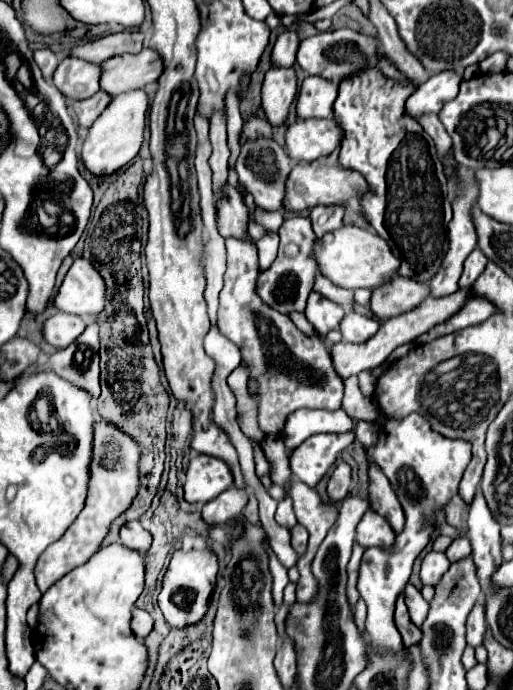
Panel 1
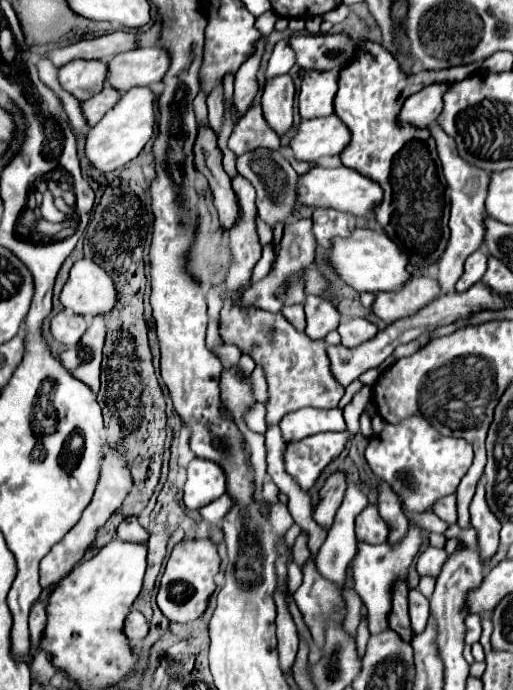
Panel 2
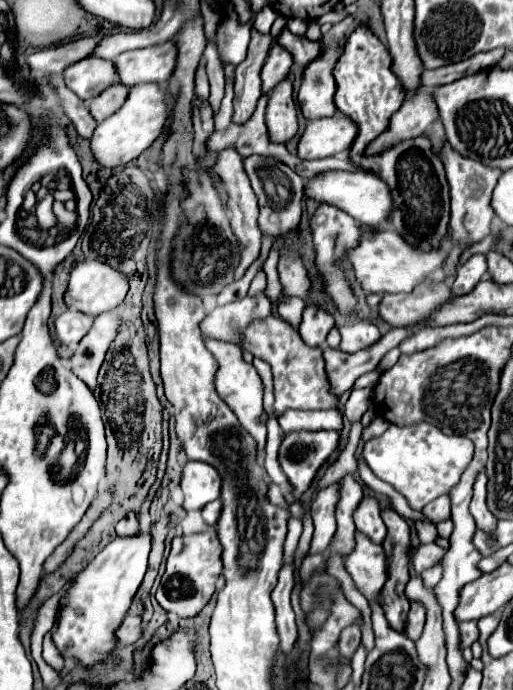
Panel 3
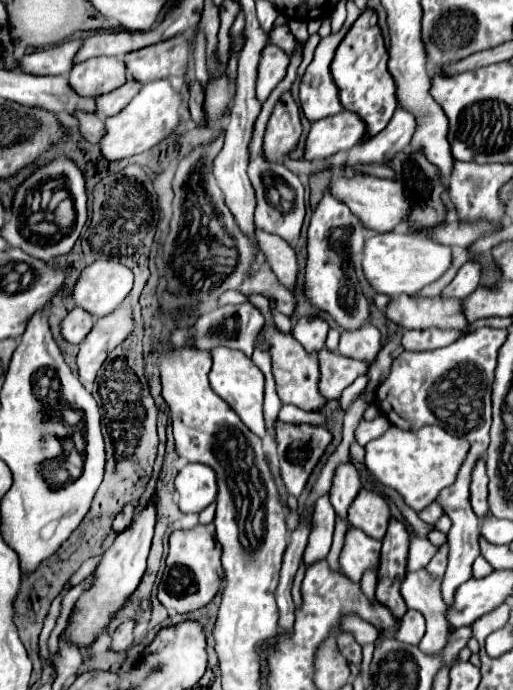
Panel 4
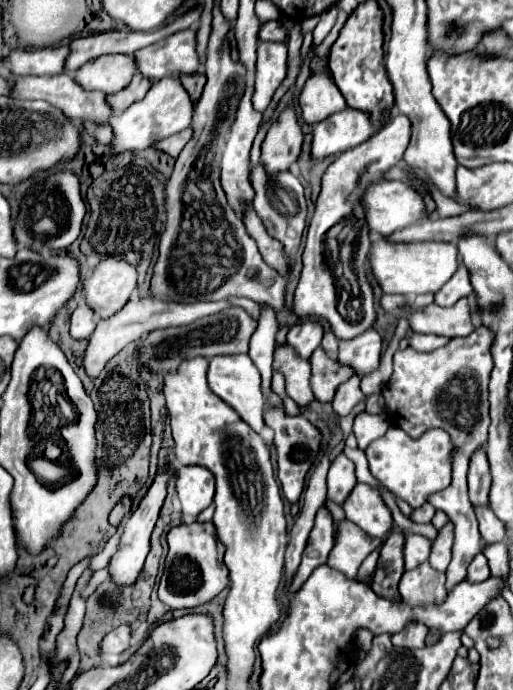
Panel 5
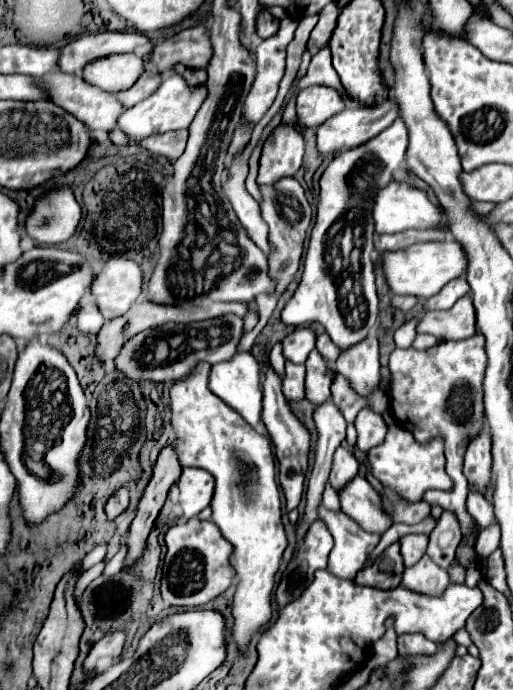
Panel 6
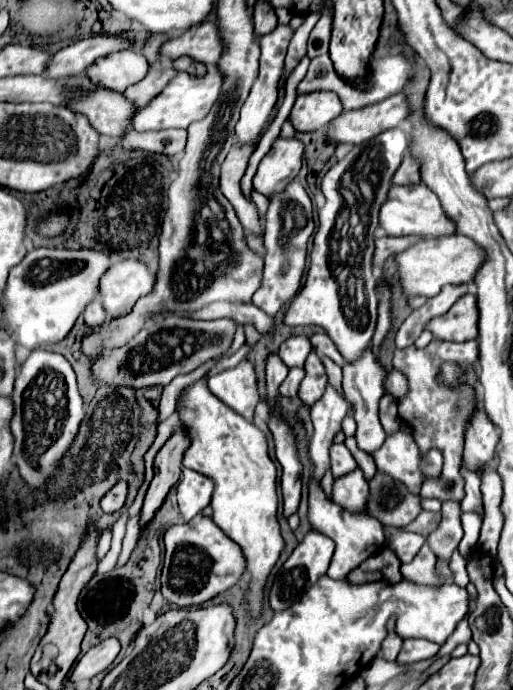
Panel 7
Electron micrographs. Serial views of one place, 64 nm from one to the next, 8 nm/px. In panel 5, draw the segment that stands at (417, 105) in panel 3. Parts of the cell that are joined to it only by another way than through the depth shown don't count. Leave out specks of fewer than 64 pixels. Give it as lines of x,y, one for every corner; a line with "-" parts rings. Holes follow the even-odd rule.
396,114
390,124
374,132
364,144
346,150
322,178
322,192
316,200
316,210
308,226
308,240
304,248
304,270
294,296
294,312
298,316
324,316
338,340
350,340
366,332
376,318
372,288
366,280
368,266
368,224
364,212
356,206
358,192
370,182
382,180
382,174
402,162
402,154
410,142
410,120

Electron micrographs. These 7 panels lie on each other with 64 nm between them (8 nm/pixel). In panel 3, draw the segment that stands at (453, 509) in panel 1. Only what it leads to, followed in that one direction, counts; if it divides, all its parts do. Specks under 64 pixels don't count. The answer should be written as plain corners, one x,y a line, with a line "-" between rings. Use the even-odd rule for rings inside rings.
444,494
436,500
432,500
426,508
424,514
432,520
432,522
442,522
442,520
450,520
450,496

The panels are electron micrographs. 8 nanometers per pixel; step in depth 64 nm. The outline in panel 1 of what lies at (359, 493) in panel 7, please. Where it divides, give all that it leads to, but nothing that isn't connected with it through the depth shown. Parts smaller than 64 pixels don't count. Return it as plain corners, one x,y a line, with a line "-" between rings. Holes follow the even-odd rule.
368,508
364,518
360,520
360,524
356,528
358,544
364,546
364,548
390,550
394,546
394,538
396,538
396,534
390,528
390,524
382,516
378,516
376,512
372,512

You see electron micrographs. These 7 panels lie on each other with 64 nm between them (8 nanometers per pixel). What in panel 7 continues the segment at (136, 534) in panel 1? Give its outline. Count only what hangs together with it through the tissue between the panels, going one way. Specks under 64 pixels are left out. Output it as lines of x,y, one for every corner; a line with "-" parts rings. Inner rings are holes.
120,480
120,484
116,484
116,488
112,488
112,492
108,492
104,498
102,498
102,510
106,514
114,514
118,510
124,508
126,504
126,496
128,496
128,486
124,480

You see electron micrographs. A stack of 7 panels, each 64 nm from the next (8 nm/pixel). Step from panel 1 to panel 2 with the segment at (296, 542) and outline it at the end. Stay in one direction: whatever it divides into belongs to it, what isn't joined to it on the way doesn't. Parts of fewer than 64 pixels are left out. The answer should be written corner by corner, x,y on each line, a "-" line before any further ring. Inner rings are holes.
302,530
302,532
300,532
300,536
296,538
294,546
292,546
294,562
296,562
298,566
300,566
300,564
304,564
304,560
308,560
308,546
306,546
306,540
308,540
308,536
306,536
306,532

